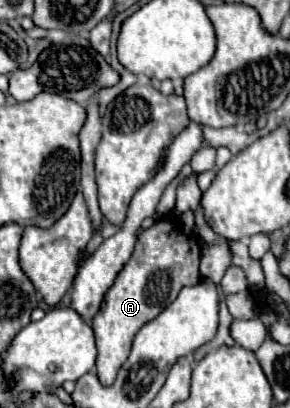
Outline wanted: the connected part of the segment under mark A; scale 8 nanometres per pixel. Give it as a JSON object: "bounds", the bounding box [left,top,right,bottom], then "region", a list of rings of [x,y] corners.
{"bounds":[92,219,198,385],"region":[[[160,219],[150,229],[142,231],[132,257],[104,295],[100,311],[92,321],[98,349],[96,375],[102,385],[112,385],[112,381],[116,381],[120,365],[128,359],[134,335],[152,321],[152,317],[164,311],[184,285],[198,283],[198,261],[198,239],[194,235],[184,235],[172,219]]]}

